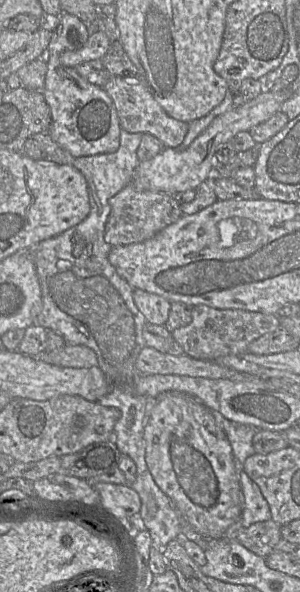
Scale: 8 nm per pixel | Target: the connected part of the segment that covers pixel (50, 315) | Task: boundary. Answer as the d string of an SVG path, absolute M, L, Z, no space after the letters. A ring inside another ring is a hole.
M121 129L121 131L120 131L120 145L119 145L118 150L116 152L106 153L106 154L96 154L96 155L91 155L91 156L82 156L82 157L75 158L72 165L83 174L83 176L86 179L87 185L88 185L89 199L90 199L90 213L89 213L89 215L81 223L79 223L78 225L76 225L74 227L69 228L68 230L61 233L60 235L46 239L44 241L41 241L40 243L38 243L32 247L29 247L27 249L30 252L30 258L32 259L32 261L35 264L37 276L39 279L40 287L41 287L41 296L42 296L41 311L36 316L33 325L41 326L47 330L52 330L53 332L60 334L64 338L66 344L84 345L84 346L91 348L95 352L95 354L97 356L97 360L98 360L98 367L101 369L101 371L103 372L107 382L109 383L109 392L106 395L99 398L98 402L99 402L99 404L101 404L105 407L114 407L120 411L120 418L118 419L118 421L116 422L116 424L114 426L114 433L116 436L115 445L117 446L119 452L122 455L129 456L136 464L135 480L132 483L129 483L129 484L127 483L127 484L123 484L123 485L130 485L130 487L133 488L138 493L138 495L141 499L141 509L139 511L139 515L140 515L146 529L149 531L149 533L151 535L153 545L157 548L163 549L166 547L166 545L171 540L176 539L180 535L181 526L179 523L179 513L180 512L174 507L174 505L172 504L169 497L157 486L157 484L155 483L155 481L154 481L154 479L153 479L153 477L152 477L149 469L148 469L148 466L147 466L146 460L145 460L146 444L144 441L144 427L146 425L147 419L150 417L150 414L152 411L152 401L154 401L155 398L136 394L134 392L134 382L135 382L137 375L138 375L136 368L135 368L136 359L137 359L139 353L141 352L141 350L146 347L146 343L145 343L145 340L143 338L143 328L146 325L147 321L146 321L144 315L139 311L139 309L135 305L135 302L133 299L133 290L134 289L129 285L129 283L125 279L123 279L117 273L116 269L109 262L108 255L110 253L112 246L110 246L108 243L106 243L105 239L104 239L105 226L106 226L106 223L107 223L107 220L108 220L108 217L110 214L110 210L111 210L110 199L113 196L115 196L119 191L121 191L126 185L128 185L132 182L132 180L134 178L135 169L137 168L138 164L140 163L140 161L138 160L138 157L137 157L137 149L140 145L141 138L142 138L142 133L129 133L129 132ZM81 240L85 240L87 243L87 246L86 246L84 252L79 257L74 257L74 255L72 253L73 249L74 249L74 244L77 242L80 242Z

